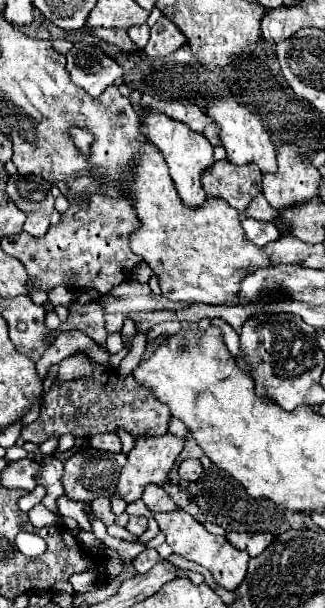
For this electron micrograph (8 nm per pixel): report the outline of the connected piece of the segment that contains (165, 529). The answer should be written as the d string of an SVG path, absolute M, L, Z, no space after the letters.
M182 509L172 511L172 513L156 513L154 519L158 521L160 531L166 535L166 543L172 547L172 551L182 555L184 559L194 561L194 563L206 567L208 571L212 571L212 575L220 587L224 587L226 591L234 591L236 585L240 585L240 581L244 581L250 557L248 557L248 553L232 547L226 541L226 537L218 537L218 535L208 533L192 515L188 515Z

